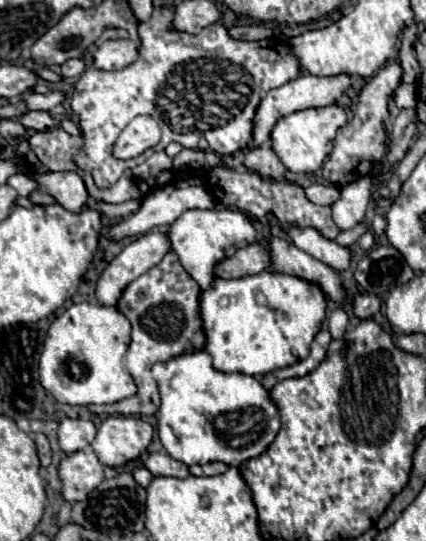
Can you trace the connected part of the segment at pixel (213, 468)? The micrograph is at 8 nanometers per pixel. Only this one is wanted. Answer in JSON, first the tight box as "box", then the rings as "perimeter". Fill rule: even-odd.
{"box":[190,462,228,476],"perimeter":[[[214,462],[214,464],[206,464],[206,466],[190,466],[190,472],[194,476],[218,476],[218,474],[224,474],[226,470],[228,470],[228,466],[222,462]]]}

